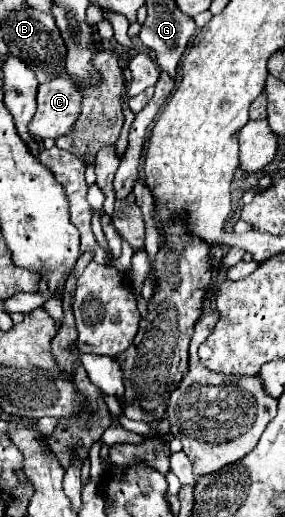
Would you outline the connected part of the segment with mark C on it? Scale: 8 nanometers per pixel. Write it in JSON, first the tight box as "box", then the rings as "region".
{"box":[28,76,82,138],"region":[[[58,76],[38,88],[38,110],[28,132],[34,138],[58,138],[68,134],[80,116],[82,94],[68,76]]]}

